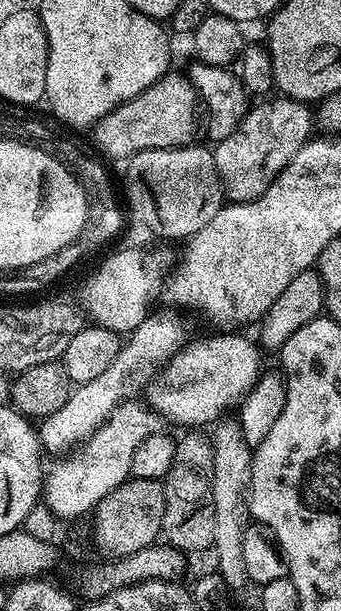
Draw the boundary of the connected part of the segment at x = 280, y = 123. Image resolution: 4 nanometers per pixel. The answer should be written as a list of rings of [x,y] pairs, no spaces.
[[[277,98],[259,102],[262,103],[259,107],[258,104],[251,106],[236,133],[224,137],[224,141],[213,148],[222,189],[230,203],[247,203],[262,196],[264,189],[272,185],[292,157],[296,157],[296,153],[300,153],[303,145],[312,138],[311,108],[296,99]]]

